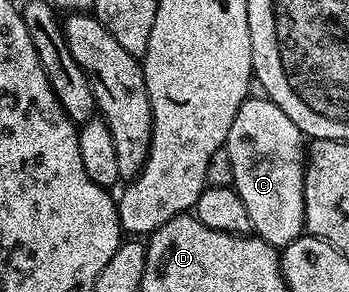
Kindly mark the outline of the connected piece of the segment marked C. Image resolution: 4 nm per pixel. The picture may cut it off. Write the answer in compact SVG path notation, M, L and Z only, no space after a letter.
M248 96L237 111L229 127L225 152L231 164L231 179L235 194L245 205L252 230L263 241L282 247L304 232L303 224L303 170L305 168L305 134L299 126L266 96Z

